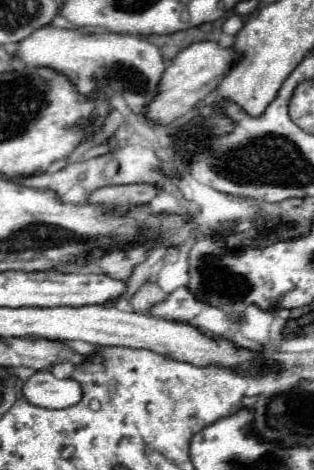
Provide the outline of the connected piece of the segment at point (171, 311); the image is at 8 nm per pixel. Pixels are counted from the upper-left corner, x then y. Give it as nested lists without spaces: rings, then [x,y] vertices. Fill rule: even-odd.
[[[182,287],[182,289],[176,289],[174,293],[170,293],[164,301],[152,305],[150,315],[170,319],[170,321],[188,323],[204,307],[206,307],[206,303],[198,303],[198,299],[194,299],[194,295],[190,295],[190,291],[186,291],[186,287]]]

